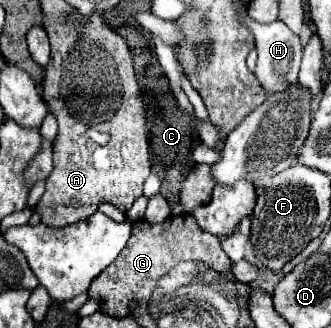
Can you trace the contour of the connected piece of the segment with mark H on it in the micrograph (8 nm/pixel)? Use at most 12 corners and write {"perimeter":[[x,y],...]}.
{"perimeter":[[244,17],[268,93],[298,81],[300,37],[282,21]]}

